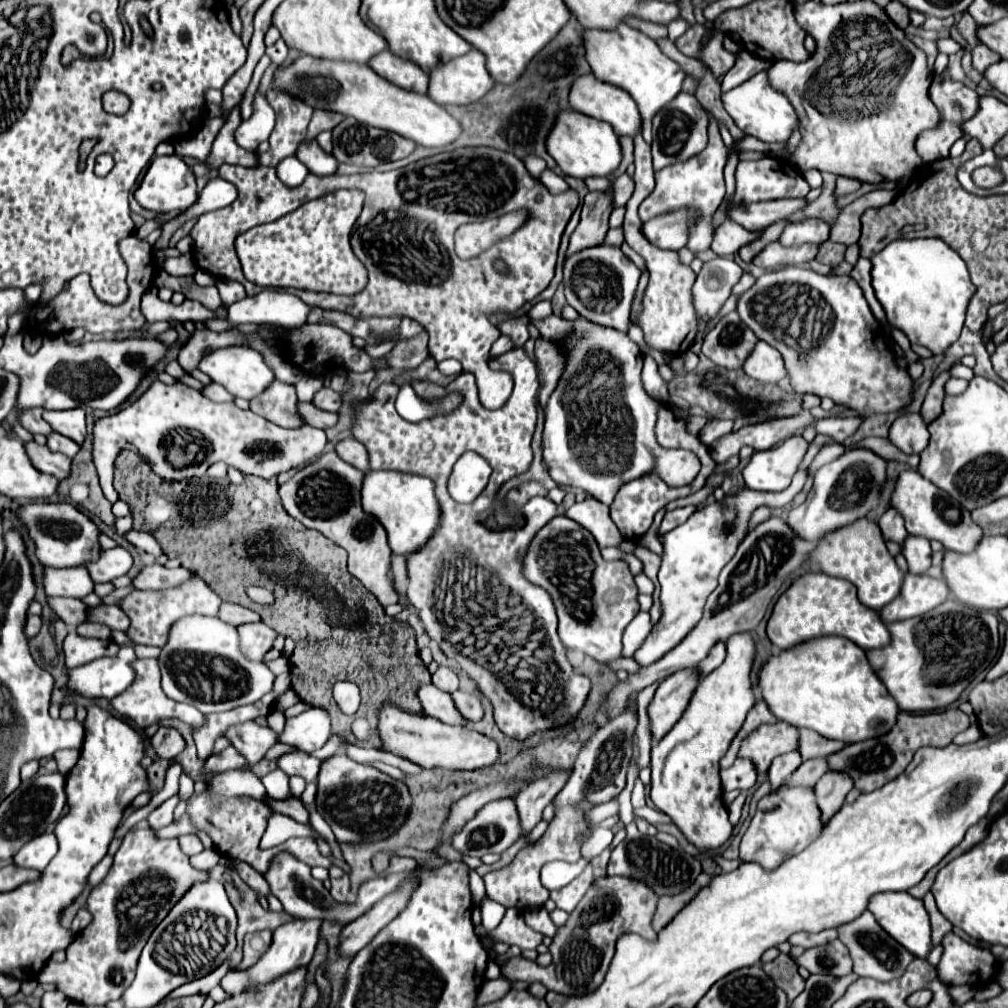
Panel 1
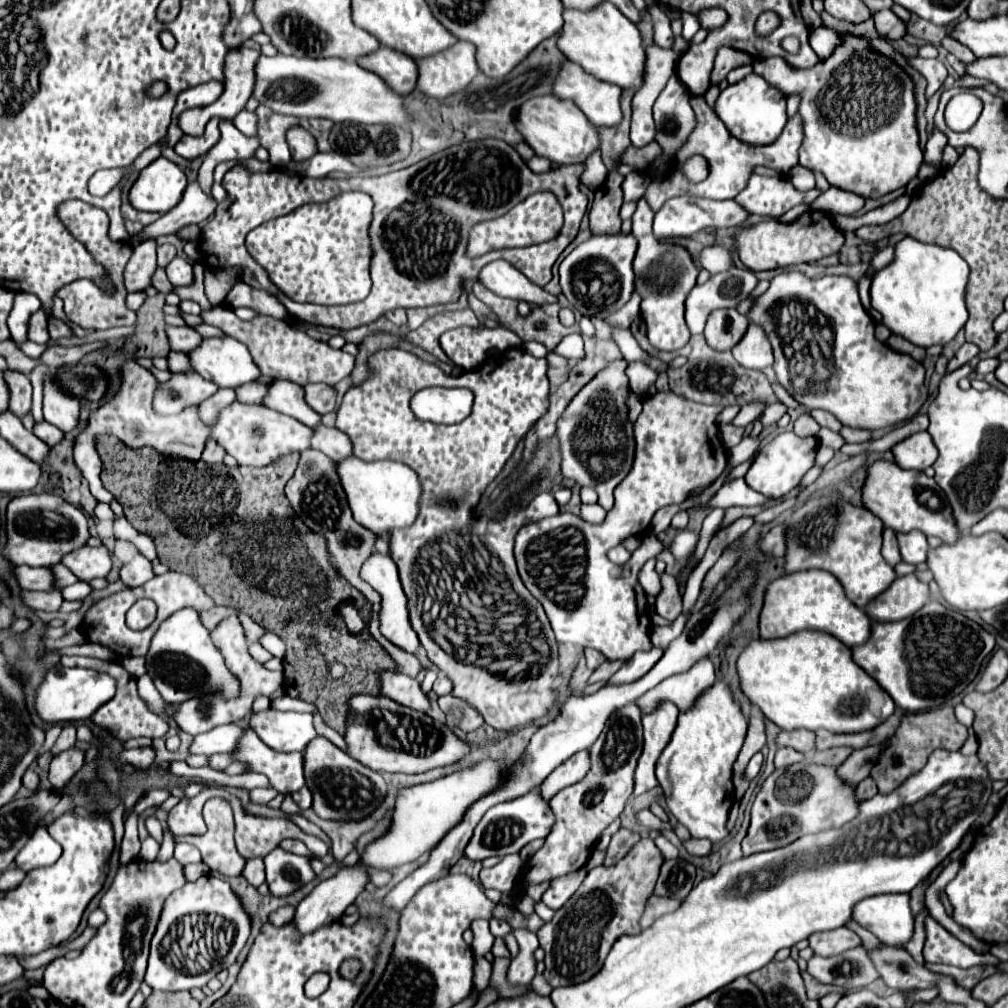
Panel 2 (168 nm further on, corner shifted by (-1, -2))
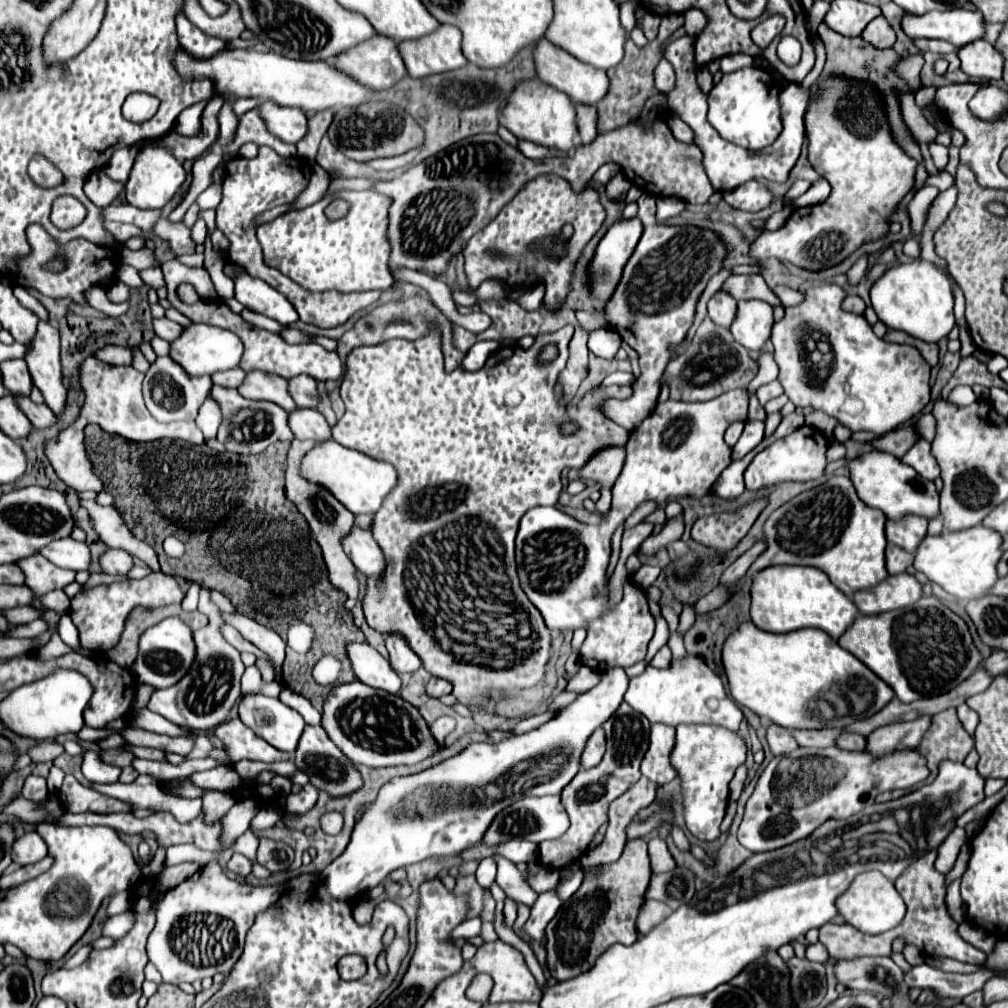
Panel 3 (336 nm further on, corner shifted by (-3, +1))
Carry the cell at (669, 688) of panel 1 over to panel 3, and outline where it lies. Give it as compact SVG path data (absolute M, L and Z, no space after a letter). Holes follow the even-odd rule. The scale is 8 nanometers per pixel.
M652 724L650 748L642 760L642 774L658 786L664 786L676 778L676 768L670 764L674 734L674 728L666 724Z

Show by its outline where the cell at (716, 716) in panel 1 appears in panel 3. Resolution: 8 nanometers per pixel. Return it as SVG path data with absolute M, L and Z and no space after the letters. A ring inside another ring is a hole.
M682 724L676 728L676 746L672 764L678 770L684 790L684 820L686 828L698 840L716 840L728 804L728 784L738 766L746 760L746 744L736 732L712 724Z

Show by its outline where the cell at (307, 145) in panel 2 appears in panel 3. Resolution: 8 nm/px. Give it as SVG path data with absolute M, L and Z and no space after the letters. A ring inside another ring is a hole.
M270 100L258 104L258 112L268 132L288 144L296 144L306 134L306 114L300 108L278 108Z

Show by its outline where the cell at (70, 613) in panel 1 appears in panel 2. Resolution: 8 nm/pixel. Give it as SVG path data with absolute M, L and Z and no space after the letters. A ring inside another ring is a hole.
M24 591L24 603L38 611L58 611L62 601L60 591Z

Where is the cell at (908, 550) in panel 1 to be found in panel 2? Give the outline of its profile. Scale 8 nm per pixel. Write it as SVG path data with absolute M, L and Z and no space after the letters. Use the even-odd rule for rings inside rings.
M920 531L912 533L898 533L898 543L900 543L900 555L906 563L920 565L928 557L928 541L926 535Z

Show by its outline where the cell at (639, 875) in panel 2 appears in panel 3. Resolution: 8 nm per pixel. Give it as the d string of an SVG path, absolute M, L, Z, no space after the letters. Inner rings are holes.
M632 840L626 844L620 860L604 864L598 878L582 882L578 892L562 904L558 914L546 926L546 950L548 970L558 982L576 978L588 972L596 958L612 944L634 944L636 942L636 916L642 906L644 892L650 882L650 858L646 840Z

